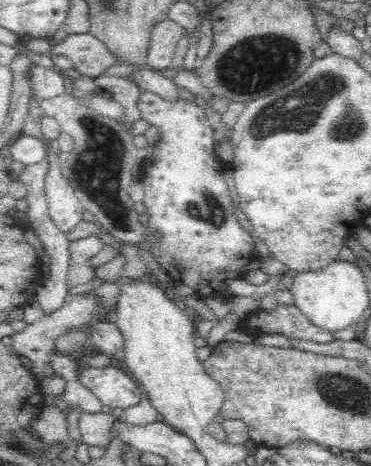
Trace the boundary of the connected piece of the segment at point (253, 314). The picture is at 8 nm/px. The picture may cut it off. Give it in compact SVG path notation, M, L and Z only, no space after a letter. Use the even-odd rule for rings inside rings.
M276 302L274 308L256 308L250 310L240 322L238 332L248 336L286 336L288 340L298 342L316 342L316 344L330 344L334 342L334 334L318 330L310 324L302 310L294 304Z

